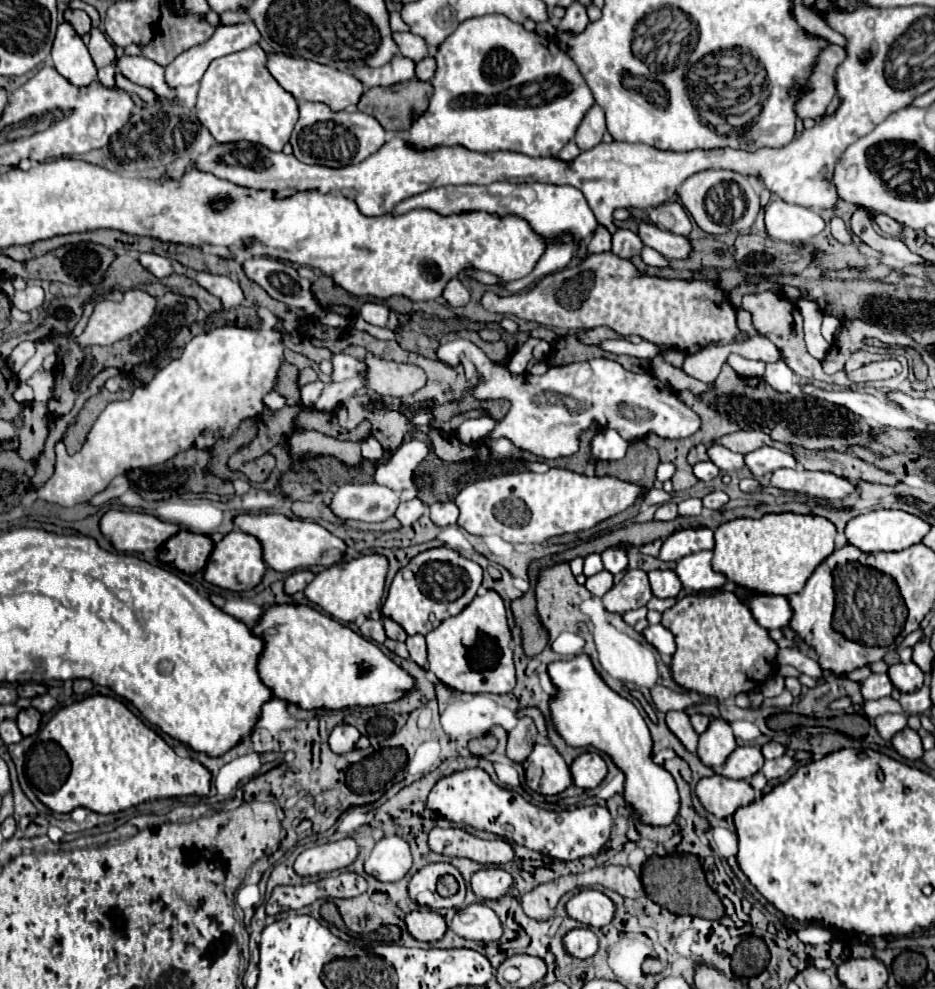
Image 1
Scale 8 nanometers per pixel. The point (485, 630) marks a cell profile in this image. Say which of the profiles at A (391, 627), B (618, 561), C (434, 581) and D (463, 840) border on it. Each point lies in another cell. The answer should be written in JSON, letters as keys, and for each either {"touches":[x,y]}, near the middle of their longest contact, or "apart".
{"A":"apart","B":"apart","C":{"touches":[451,615]},"D":"apart"}

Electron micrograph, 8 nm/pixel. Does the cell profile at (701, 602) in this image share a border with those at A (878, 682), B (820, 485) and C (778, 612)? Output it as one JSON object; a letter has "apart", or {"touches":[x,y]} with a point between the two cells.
{"A":"apart","B":"apart","C":{"touches":[756,619]}}

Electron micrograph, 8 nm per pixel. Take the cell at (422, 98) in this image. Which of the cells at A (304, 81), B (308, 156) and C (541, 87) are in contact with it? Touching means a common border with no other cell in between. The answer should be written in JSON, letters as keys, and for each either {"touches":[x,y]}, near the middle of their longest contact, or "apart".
{"A":{"touches":[359,99]},"B":{"touches":[376,119]},"C":{"touches":[426,108]}}

